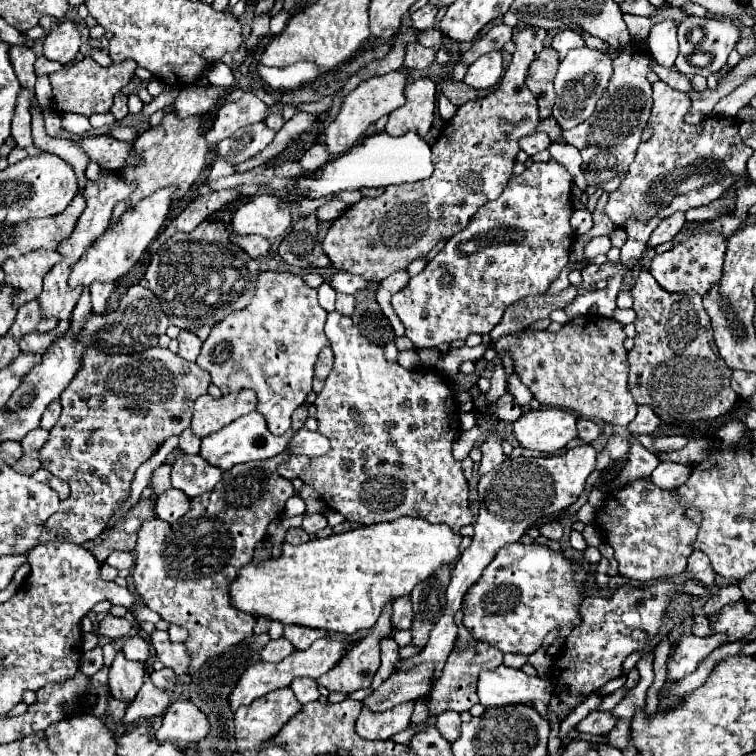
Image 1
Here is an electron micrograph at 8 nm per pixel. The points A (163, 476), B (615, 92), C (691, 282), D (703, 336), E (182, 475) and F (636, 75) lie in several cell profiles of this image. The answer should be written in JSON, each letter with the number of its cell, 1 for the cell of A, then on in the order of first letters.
{"A":1,"B":2,"C":3,"D":4,"E":5,"F":2}

